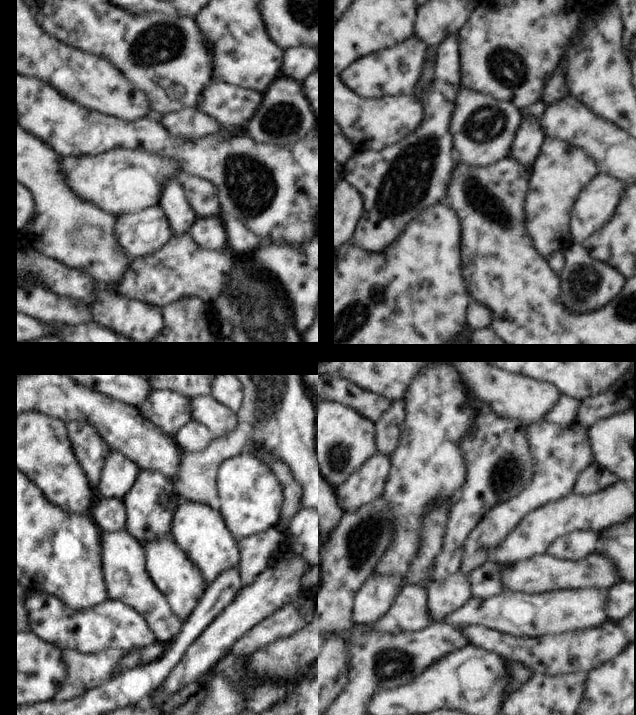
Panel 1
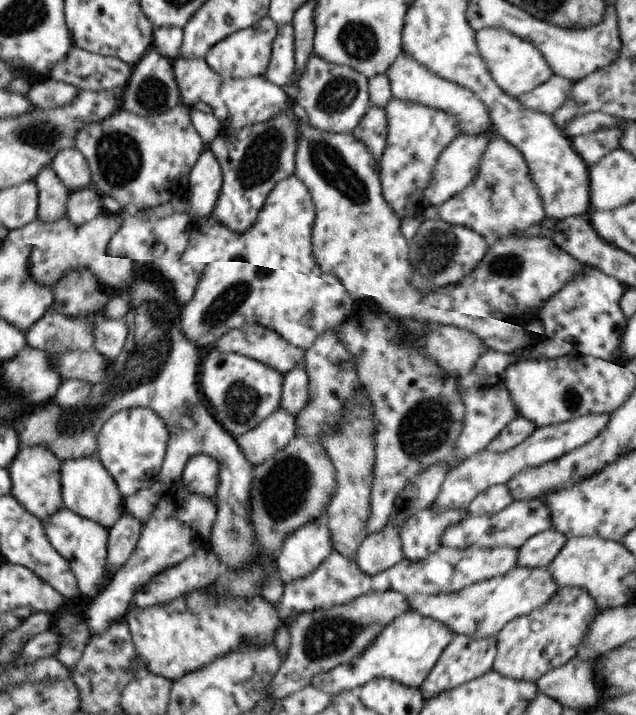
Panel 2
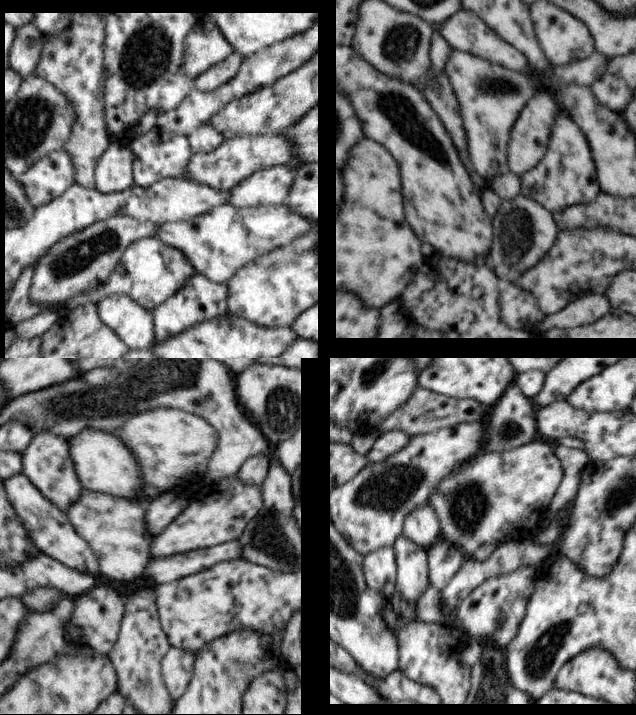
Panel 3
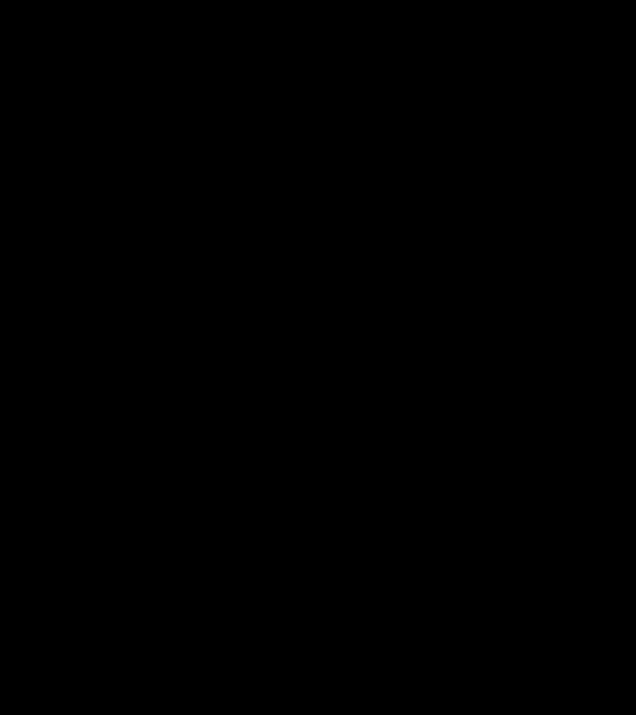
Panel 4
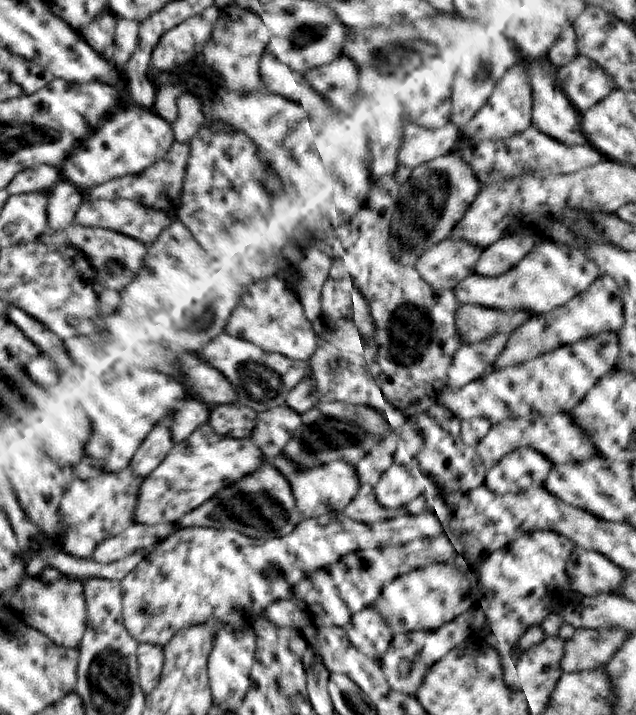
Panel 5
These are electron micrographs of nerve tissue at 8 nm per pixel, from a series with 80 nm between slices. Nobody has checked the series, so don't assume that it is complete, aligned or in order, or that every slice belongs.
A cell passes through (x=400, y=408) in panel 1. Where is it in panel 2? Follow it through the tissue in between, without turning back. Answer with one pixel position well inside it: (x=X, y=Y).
(x=296, y=396)

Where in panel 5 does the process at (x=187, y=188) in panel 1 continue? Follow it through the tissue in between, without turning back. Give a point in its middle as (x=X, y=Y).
(x=40, y=179)

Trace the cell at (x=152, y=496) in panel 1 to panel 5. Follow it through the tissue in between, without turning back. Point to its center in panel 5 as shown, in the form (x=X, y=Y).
(x=38, y=485)

